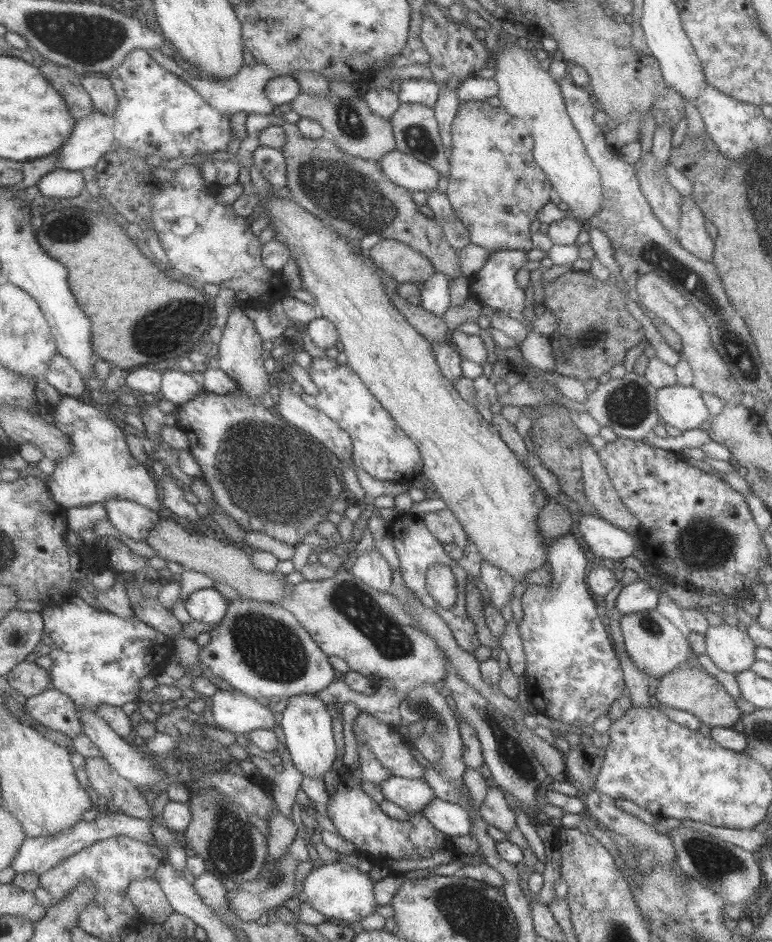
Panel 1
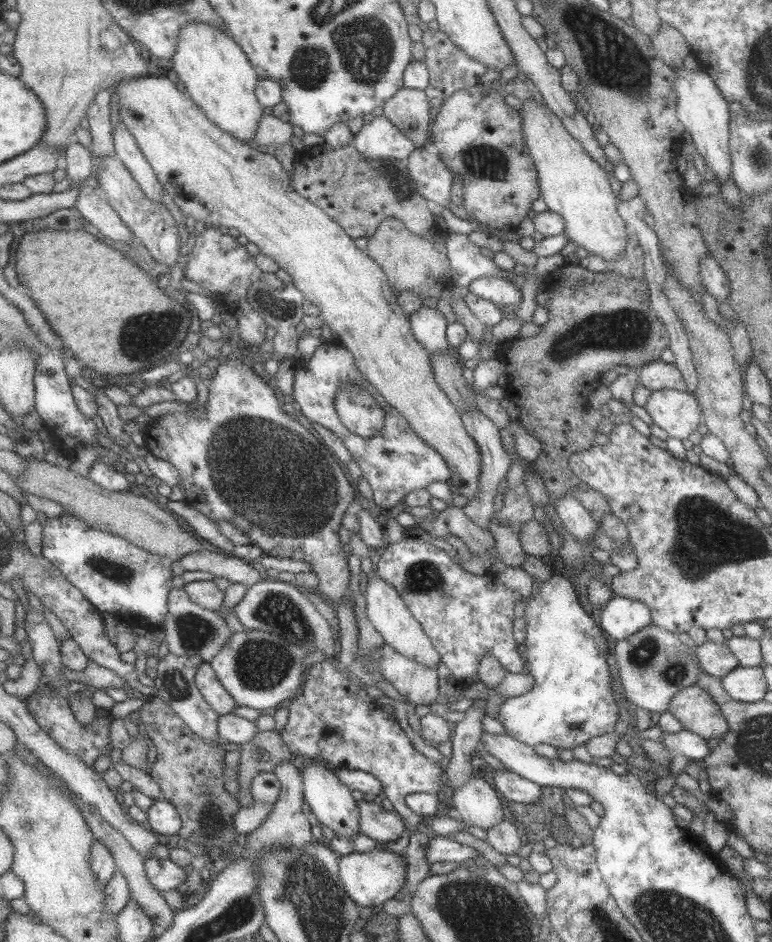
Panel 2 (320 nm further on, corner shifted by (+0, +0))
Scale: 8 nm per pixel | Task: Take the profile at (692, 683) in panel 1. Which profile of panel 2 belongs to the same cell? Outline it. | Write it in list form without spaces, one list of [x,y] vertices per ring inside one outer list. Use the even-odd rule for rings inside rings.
[[[697,685],[676,692],[669,701],[668,711],[681,723],[681,728],[708,740],[721,738],[728,729],[713,699]]]

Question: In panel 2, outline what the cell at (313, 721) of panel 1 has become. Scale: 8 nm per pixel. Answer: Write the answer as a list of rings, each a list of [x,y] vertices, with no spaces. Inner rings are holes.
[[[297,760],[303,777],[304,801],[310,806],[310,812],[318,820],[318,824],[328,826],[335,832],[335,836],[328,842],[333,852],[346,855],[353,852],[353,845],[349,838],[359,833],[359,807],[351,797],[351,790],[336,777],[331,770],[325,770],[327,764],[317,760]]]

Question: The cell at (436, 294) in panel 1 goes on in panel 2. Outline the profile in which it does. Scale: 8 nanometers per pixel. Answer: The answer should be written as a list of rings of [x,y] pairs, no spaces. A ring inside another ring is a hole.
[[[421,306],[409,317],[409,323],[413,338],[421,344],[430,357],[448,349],[445,334],[447,323],[437,308]]]

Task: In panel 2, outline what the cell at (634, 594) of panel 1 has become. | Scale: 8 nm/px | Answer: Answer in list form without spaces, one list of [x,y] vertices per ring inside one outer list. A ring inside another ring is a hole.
[[[613,595],[600,609],[599,626],[615,640],[627,639],[651,623],[649,607],[640,600]]]

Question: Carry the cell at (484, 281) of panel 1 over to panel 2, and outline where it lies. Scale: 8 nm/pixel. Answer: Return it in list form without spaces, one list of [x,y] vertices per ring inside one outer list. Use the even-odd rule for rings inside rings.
[[[483,276],[472,280],[468,285],[468,292],[479,298],[491,301],[497,307],[505,310],[515,308],[521,302],[519,289],[511,281],[493,276]]]

